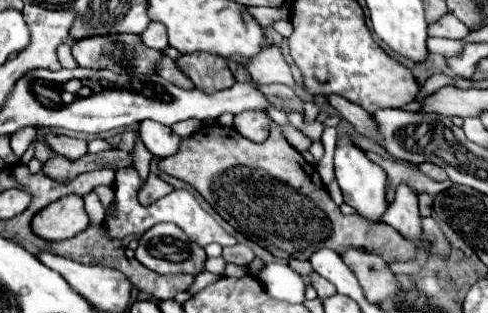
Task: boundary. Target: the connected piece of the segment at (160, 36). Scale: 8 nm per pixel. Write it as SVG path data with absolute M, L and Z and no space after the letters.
M151 23L143 33L143 43L147 43L147 47L153 47L153 49L167 49L167 29L161 25L161 23Z

